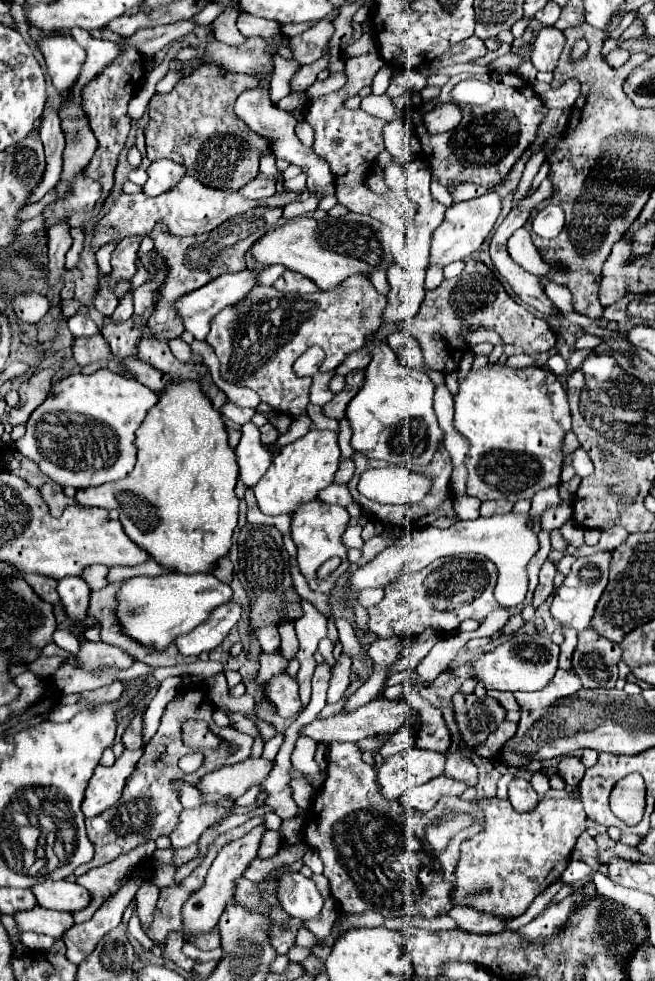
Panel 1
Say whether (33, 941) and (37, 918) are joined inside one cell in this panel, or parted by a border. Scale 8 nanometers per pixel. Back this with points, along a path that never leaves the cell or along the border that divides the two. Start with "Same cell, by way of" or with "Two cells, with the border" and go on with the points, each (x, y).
Two cells, with the border (21, 932), (41, 933), (42, 935), (53, 937), (57, 942)

